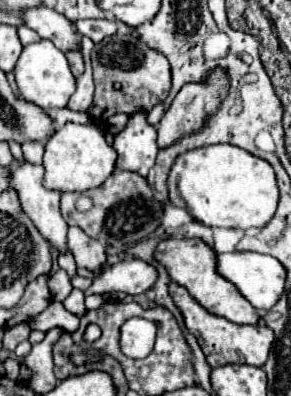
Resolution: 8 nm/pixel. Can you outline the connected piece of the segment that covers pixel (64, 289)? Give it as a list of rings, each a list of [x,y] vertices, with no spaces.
[[[58,270],[56,274],[52,274],[52,276],[50,276],[48,286],[50,286],[52,296],[54,296],[56,300],[60,300],[60,302],[62,302],[62,300],[70,294],[70,290],[72,290],[70,278],[68,278],[68,274],[66,274],[64,270]]]

